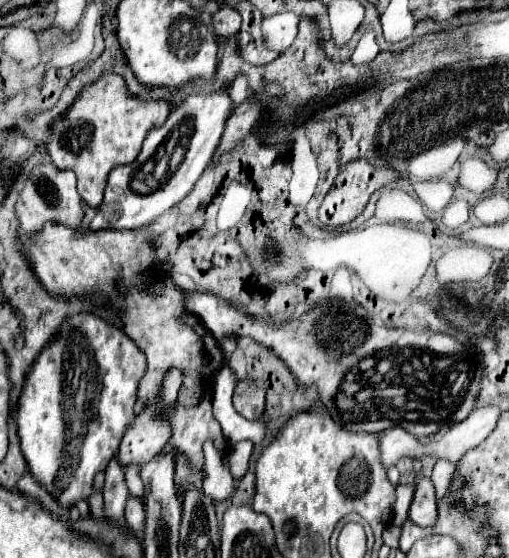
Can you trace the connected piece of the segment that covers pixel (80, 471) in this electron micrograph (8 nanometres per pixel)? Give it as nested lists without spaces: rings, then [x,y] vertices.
[[[77,315],[77,317],[67,319],[65,325],[63,325],[63,331],[57,335],[57,339],[39,355],[39,359],[31,367],[31,371],[27,375],[27,381],[25,381],[25,387],[23,387],[23,393],[21,393],[21,399],[19,399],[19,411],[17,411],[17,427],[19,427],[17,431],[19,431],[19,439],[21,439],[21,451],[25,455],[29,471],[35,475],[37,483],[41,487],[45,487],[47,493],[53,495],[59,505],[73,507],[77,501],[89,499],[89,495],[93,491],[95,475],[99,471],[105,471],[109,461],[117,455],[121,437],[123,437],[125,429],[131,425],[131,419],[135,417],[133,405],[137,401],[137,385],[139,385],[139,379],[143,377],[143,373],[145,373],[145,357],[139,351],[139,347],[135,345],[135,341],[131,341],[121,329],[109,329],[109,325],[103,319],[95,317],[95,315]]]

